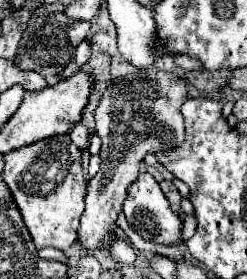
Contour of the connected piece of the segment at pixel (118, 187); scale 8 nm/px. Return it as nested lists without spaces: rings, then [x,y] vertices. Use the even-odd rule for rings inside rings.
[[[155,67],[129,73],[123,79],[115,79],[113,85],[103,93],[103,99],[95,111],[97,135],[103,141],[101,147],[101,169],[91,177],[87,185],[85,211],[79,227],[79,241],[93,249],[103,245],[109,231],[117,229],[115,219],[123,207],[129,185],[139,175],[139,165],[147,153],[173,149],[185,139],[185,123],[181,105],[187,101],[187,81],[177,73],[159,71]]]

